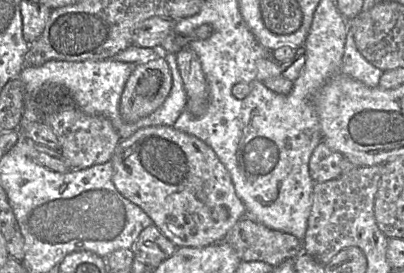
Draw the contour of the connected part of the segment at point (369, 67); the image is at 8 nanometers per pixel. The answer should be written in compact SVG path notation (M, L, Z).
M350 28L346 38L341 71L371 88L379 85L380 78L384 73L360 53Z

